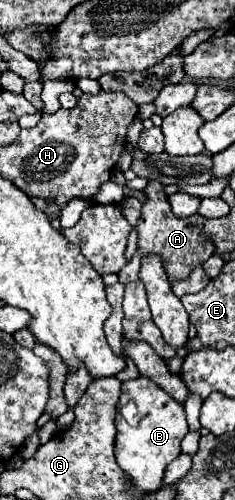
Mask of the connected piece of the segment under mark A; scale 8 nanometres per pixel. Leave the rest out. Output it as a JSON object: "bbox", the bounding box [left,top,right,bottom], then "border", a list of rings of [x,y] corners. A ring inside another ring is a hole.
{"bbox":[136,181,214,283],"border":[[[150,181],[148,183],[146,197],[148,197],[148,201],[144,203],[142,215],[140,215],[138,225],[136,225],[138,251],[140,251],[142,257],[160,255],[162,263],[164,263],[164,271],[166,271],[170,283],[182,281],[214,253],[212,241],[202,235],[202,225],[206,223],[206,219],[198,213],[192,215],[192,217],[186,217],[186,219],[176,219],[170,211],[168,197],[164,195],[160,181]]]}

